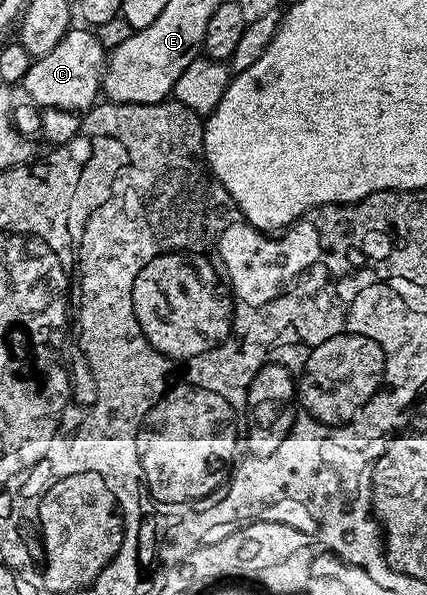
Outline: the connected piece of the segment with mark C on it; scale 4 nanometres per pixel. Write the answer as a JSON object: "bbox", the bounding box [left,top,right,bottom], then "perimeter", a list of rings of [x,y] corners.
{"bbox":[22,28,106,142],"perimeter":[[[70,28],[52,51],[35,58],[22,82],[22,89],[28,92],[29,99],[44,109],[40,117],[48,121],[44,125],[44,137],[48,141],[54,140],[60,129],[60,137],[64,140],[61,142],[71,142],[75,138],[72,136],[81,132],[84,114],[92,110],[102,93],[106,50],[91,28],[79,28]]]}

